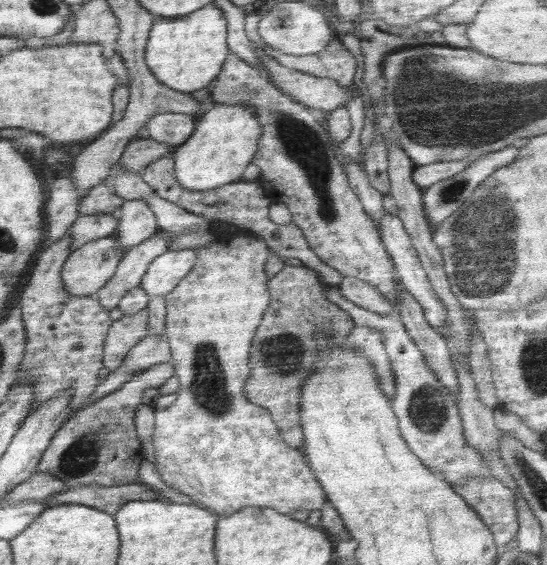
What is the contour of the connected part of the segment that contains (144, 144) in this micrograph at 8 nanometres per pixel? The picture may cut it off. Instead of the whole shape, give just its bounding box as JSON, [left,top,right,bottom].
[118,138,169,173]

